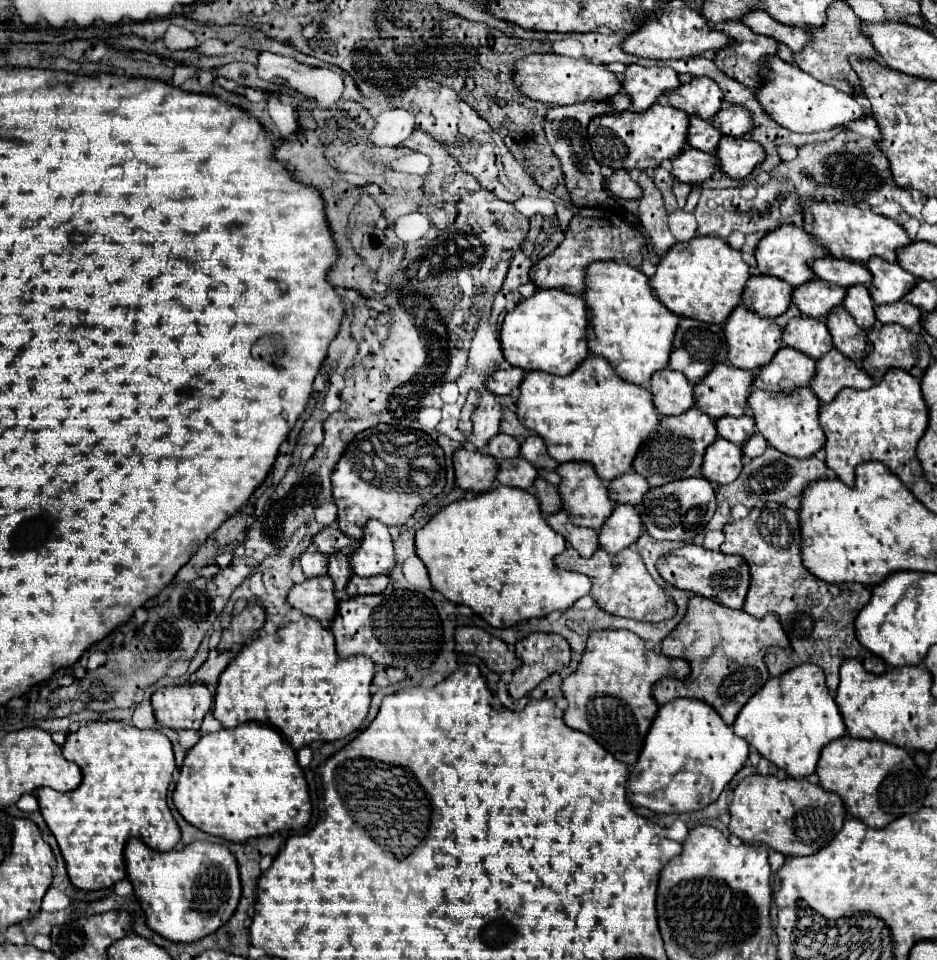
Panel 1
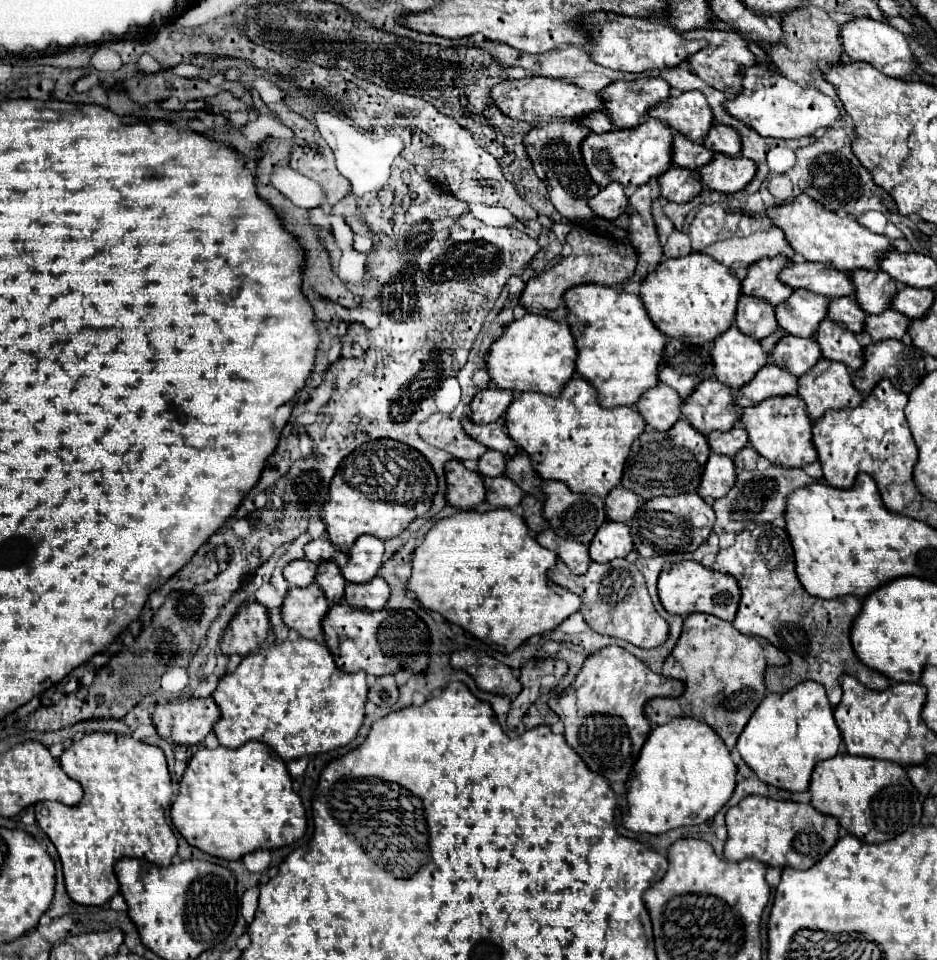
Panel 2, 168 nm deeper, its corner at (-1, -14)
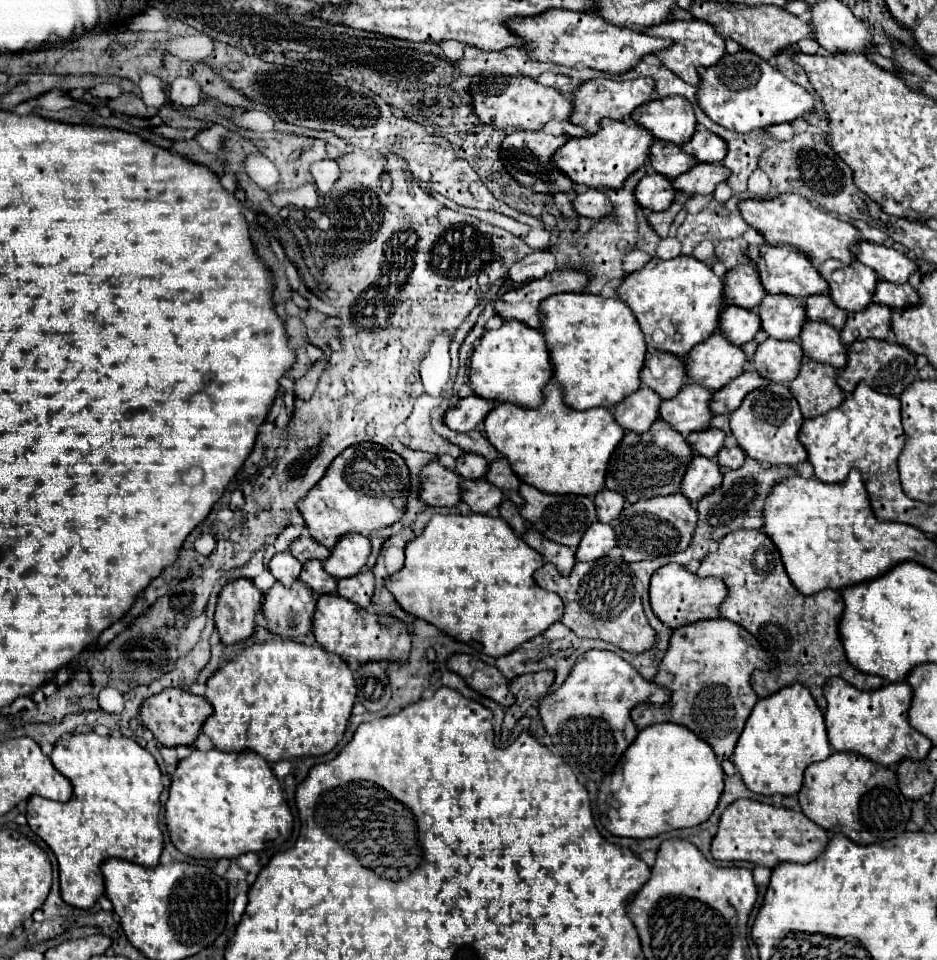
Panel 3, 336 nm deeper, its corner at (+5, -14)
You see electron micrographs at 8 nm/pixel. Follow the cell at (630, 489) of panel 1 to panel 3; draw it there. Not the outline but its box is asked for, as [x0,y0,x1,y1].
[596,490,624,522]

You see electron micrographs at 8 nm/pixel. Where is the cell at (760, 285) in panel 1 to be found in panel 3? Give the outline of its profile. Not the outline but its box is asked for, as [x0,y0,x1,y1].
[718,306,760,346]

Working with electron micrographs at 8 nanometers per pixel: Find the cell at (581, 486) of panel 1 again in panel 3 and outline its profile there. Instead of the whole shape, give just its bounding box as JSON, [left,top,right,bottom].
[520,484,598,548]

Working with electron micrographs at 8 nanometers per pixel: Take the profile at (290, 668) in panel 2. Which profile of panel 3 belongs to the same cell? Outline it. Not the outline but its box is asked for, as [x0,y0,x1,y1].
[202,640,356,764]

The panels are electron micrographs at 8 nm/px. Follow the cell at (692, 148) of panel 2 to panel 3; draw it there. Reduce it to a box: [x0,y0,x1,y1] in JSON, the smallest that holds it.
[650,140,696,180]

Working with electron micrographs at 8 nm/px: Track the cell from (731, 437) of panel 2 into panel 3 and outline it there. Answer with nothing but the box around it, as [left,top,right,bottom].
[686,428,724,458]

